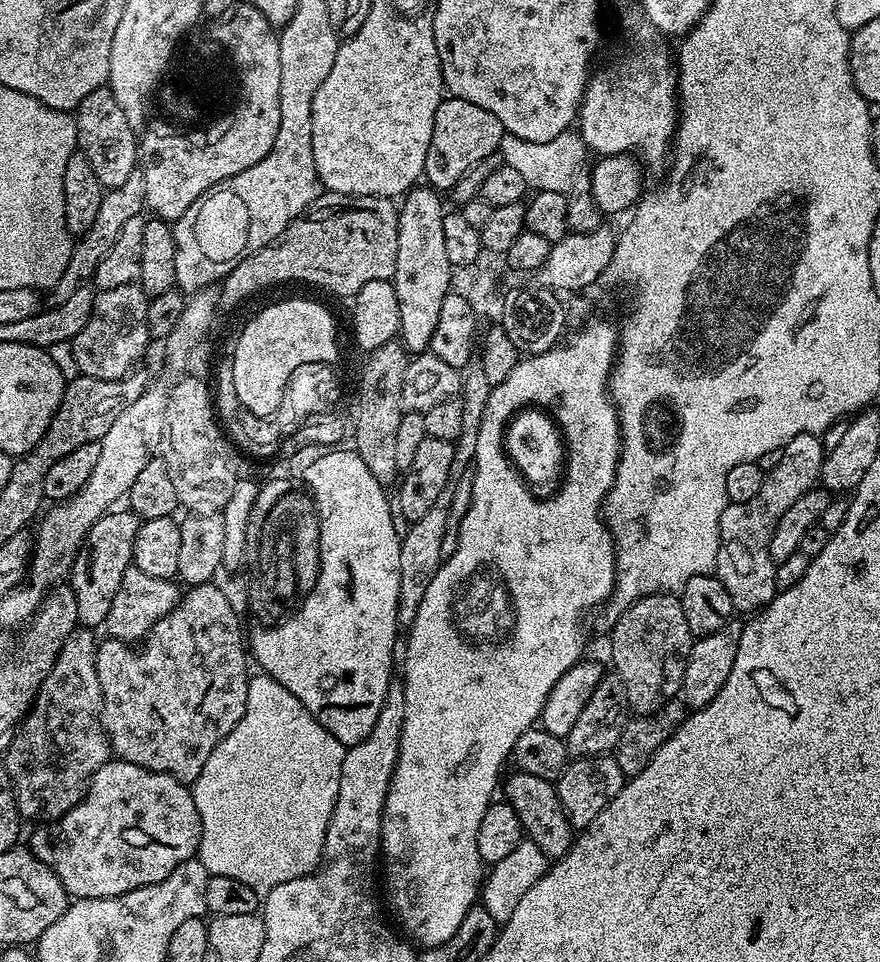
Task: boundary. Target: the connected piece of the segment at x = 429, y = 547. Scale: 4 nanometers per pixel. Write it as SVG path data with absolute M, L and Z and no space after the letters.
M451 491L438 494L438 502L430 506L429 512L422 518L413 520L405 537L400 538L400 553L398 554L398 574L400 585L398 586L398 610L396 622L401 629L412 627L414 618L418 614L418 606L422 606L422 597L426 595L430 582L434 582L434 574L438 574L441 564L444 563L444 539L448 526L448 515L452 502Z

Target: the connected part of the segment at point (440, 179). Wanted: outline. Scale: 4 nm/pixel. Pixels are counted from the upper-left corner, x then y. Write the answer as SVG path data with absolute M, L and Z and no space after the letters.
M457 96L441 100L434 114L434 134L430 134L430 150L426 154L423 179L437 190L454 187L471 168L478 167L483 160L499 153L504 134L502 122L498 122L498 118L490 114L490 110L482 110L482 106L474 106L474 102L466 102Z

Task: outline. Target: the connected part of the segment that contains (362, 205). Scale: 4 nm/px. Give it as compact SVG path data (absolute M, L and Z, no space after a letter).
M325 191L316 197L313 204L298 218L286 226L286 230L274 242L262 246L262 250L248 252L243 260L230 270L218 288L221 305L232 308L243 302L247 296L268 288L271 284L284 284L287 280L301 280L304 284L317 284L336 296L355 297L366 282L391 280L398 262L398 222L400 214L395 199L387 196L347 196Z

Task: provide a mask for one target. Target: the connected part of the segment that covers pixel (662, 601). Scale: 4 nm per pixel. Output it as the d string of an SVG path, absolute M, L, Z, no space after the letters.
M655 592L643 596L615 617L612 628L612 664L615 675L622 678L626 686L629 709L636 714L647 714L658 710L667 700L675 700L681 695L686 674L686 662L694 643L690 626L686 626L686 614L682 614L679 595L671 592Z

